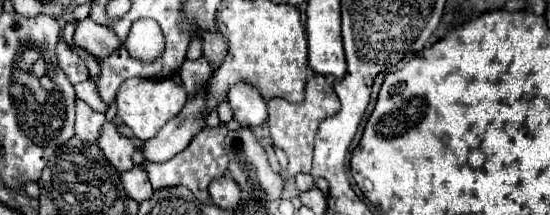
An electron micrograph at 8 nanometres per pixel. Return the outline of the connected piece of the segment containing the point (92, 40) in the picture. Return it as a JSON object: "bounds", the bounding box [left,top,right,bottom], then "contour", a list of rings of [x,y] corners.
{"bounds":[74,18,120,56],"contour":[[[90,18],[76,22],[74,30],[74,48],[82,48],[92,56],[108,56],[118,48],[120,40],[110,26],[100,26]]]}

